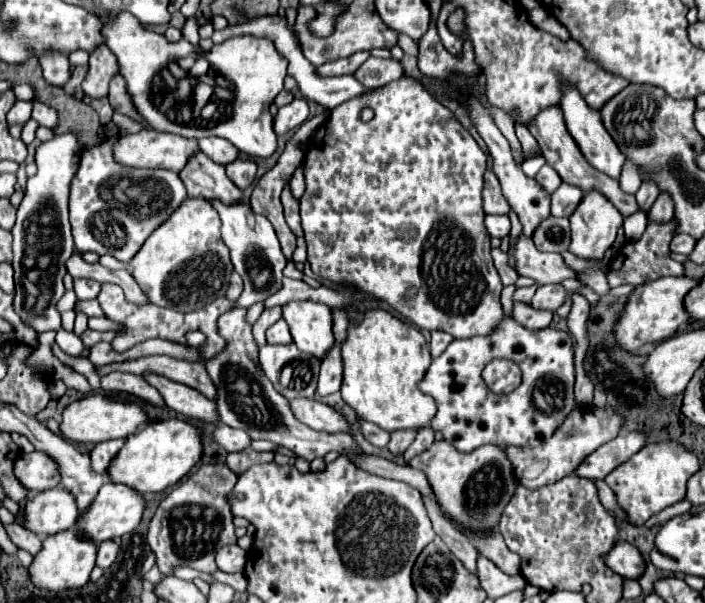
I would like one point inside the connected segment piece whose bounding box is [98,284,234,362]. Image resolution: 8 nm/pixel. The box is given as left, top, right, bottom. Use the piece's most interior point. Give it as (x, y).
(139, 323)

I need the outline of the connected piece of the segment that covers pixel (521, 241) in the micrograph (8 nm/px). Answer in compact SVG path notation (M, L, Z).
M518 236L510 254L514 256L514 270L518 276L528 276L536 284L552 284L562 282L566 278L574 278L576 274L564 264L560 254L538 252L530 238Z

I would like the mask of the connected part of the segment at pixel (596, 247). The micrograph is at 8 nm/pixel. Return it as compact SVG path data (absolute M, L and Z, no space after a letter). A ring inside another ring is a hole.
M588 192L570 216L570 252L584 260L600 260L614 244L622 214L600 194Z

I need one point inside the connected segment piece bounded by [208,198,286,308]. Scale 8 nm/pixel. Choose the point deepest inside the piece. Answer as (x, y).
(255, 252)

